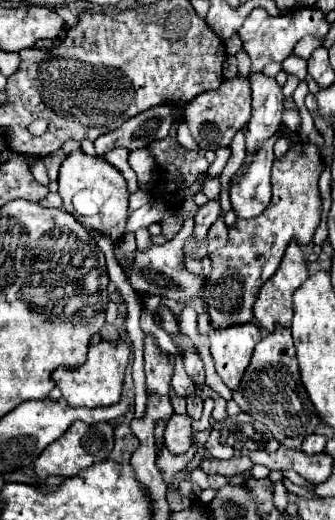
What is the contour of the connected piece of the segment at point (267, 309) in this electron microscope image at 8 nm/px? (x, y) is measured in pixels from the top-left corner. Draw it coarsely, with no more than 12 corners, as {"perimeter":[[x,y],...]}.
{"perimeter":[[291,242],[261,288],[255,318],[265,330],[289,328],[293,292],[309,278]]}

